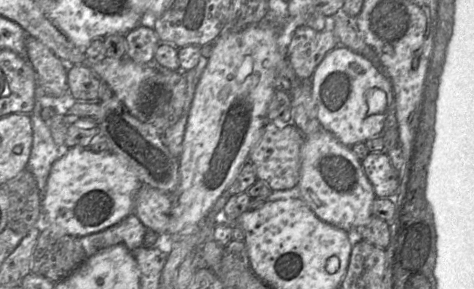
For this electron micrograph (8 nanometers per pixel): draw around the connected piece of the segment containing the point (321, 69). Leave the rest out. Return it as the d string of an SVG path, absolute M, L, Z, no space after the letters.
M338 45L323 58L312 77L312 96L317 107L317 116L322 129L332 133L343 145L352 147L356 143L381 136L385 120L393 106L394 92L391 81L364 56Z

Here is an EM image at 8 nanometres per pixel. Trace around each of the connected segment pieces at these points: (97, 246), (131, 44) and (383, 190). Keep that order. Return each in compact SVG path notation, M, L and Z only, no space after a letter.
M131 213L118 224L103 231L80 237L79 241L86 257L90 258L117 244L124 244L129 250L135 250L143 245L146 230L147 228L140 219Z
M140 25L125 35L126 57L138 64L155 63L154 55L161 43L153 28Z
M370 152L361 162L377 198L387 198L395 192L397 189L396 171L385 152Z

